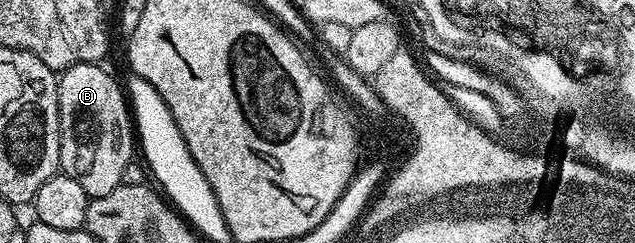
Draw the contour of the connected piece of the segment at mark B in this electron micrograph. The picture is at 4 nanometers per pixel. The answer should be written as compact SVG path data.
M77 63L58 75L60 171L72 177L91 199L121 185L128 163L136 159L136 128L127 92L96 63Z

